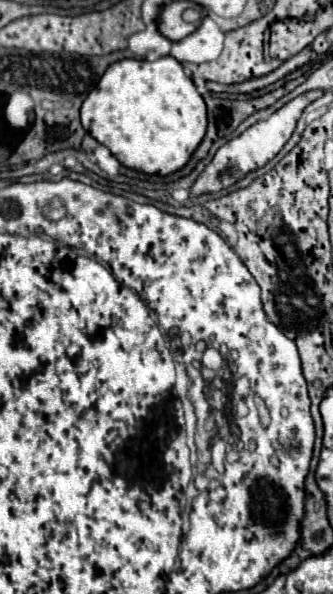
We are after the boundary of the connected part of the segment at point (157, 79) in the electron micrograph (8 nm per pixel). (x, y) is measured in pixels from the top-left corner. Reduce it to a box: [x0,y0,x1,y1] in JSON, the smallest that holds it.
[80,56,206,176]

